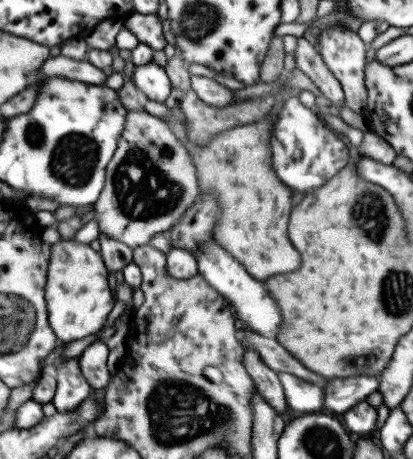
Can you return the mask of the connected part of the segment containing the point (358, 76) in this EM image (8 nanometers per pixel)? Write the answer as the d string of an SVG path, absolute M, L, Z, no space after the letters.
M332 26L320 34L320 55L323 57L326 67L341 83L345 93L345 105L355 113L367 105L367 87L365 84L366 51L368 44L358 37L356 32L346 30L342 26Z

